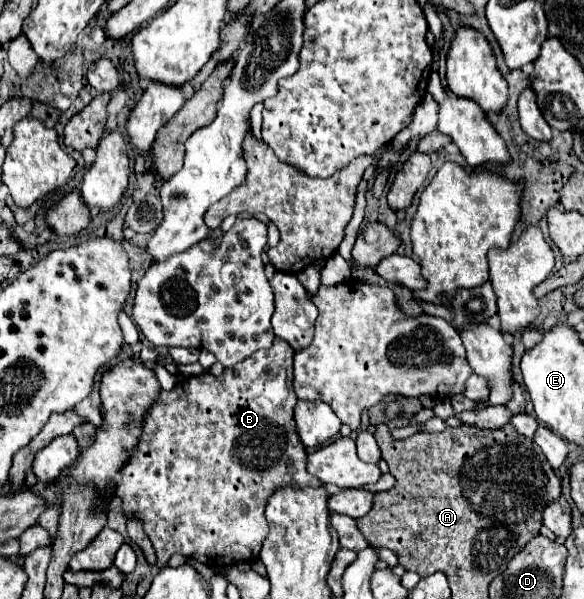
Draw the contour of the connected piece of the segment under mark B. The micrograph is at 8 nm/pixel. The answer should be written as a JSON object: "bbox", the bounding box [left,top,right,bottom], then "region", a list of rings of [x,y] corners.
{"bbox":[115,337,323,567],"region":[[[275,337],[273,345],[269,349],[255,351],[243,363],[237,363],[235,367],[225,369],[219,377],[215,377],[211,373],[201,373],[195,377],[179,379],[171,391],[161,391],[161,397],[151,407],[151,411],[143,423],[143,437],[141,437],[139,445],[135,447],[135,455],[127,461],[127,465],[124,465],[123,471],[121,471],[121,483],[115,493],[117,497],[121,497],[127,517],[135,515],[135,517],[143,519],[145,531],[155,547],[155,555],[157,555],[155,565],[157,567],[165,567],[173,553],[179,553],[179,555],[191,557],[191,559],[199,559],[201,563],[209,563],[215,567],[217,565],[227,567],[227,565],[233,565],[239,561],[255,561],[259,557],[261,543],[267,537],[267,521],[265,521],[263,511],[265,511],[269,495],[281,487],[297,489],[297,487],[321,487],[323,485],[313,475],[307,475],[307,451],[305,451],[305,447],[301,447],[301,439],[295,431],[293,409],[297,403],[297,395],[293,389],[293,355],[295,355],[295,351],[287,343],[283,343],[283,339]]]}

